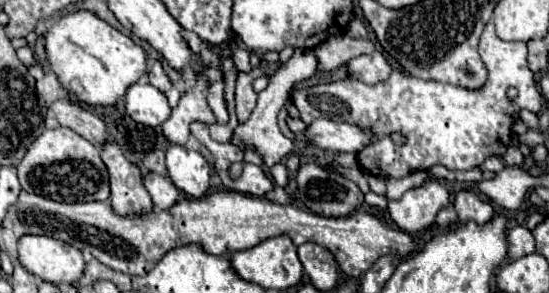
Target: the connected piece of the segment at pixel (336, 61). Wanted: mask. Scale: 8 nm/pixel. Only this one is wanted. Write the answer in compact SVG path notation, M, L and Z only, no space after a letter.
M337 35L337 37L329 37L327 41L323 41L321 45L315 47L315 57L319 59L319 73L327 73L333 71L341 65L345 65L347 61L351 61L357 55L363 53L371 53L375 51L375 45L369 39L353 39L347 35Z

